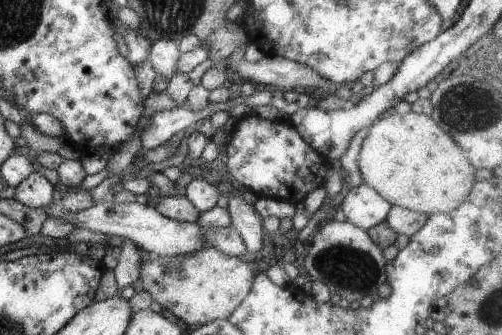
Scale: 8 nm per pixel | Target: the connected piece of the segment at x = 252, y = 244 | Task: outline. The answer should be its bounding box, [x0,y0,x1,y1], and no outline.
[228,197,263,254]

